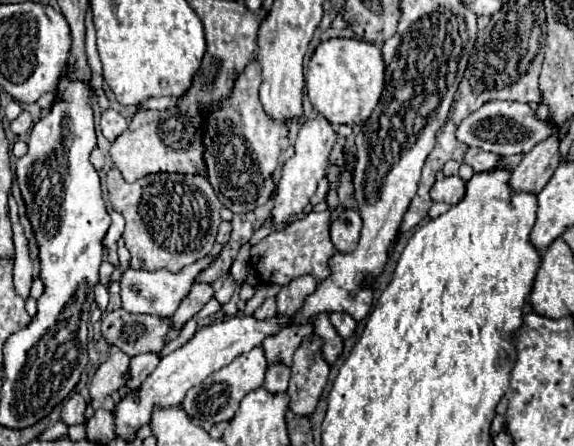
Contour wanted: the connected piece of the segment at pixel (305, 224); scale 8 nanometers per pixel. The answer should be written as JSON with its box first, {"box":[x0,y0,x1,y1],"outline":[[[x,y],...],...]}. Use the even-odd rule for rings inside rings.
{"box":[251,209,337,283],"outline":[[[331,209],[321,213],[315,211],[307,213],[303,219],[289,223],[285,229],[275,231],[257,245],[253,245],[251,267],[257,271],[263,283],[289,283],[289,279],[297,279],[301,275],[313,275],[313,277],[331,275],[329,259],[337,251],[329,237],[329,225],[331,225]]]}

